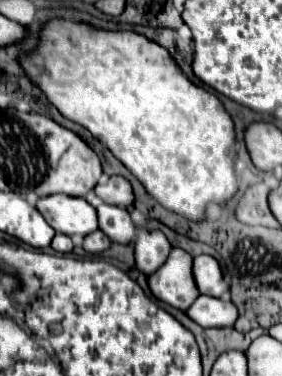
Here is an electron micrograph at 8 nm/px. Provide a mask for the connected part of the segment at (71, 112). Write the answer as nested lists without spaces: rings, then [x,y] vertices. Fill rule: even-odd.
[[[55,19],[43,29],[37,55],[23,57],[21,63],[25,73],[43,89],[61,115],[83,125],[93,137],[105,143],[167,211],[189,221],[205,221],[205,207],[209,203],[223,207],[235,197],[239,181],[233,165],[233,119],[213,93],[193,85],[183,75],[169,51],[161,45],[131,31],[93,31],[83,23]]]

